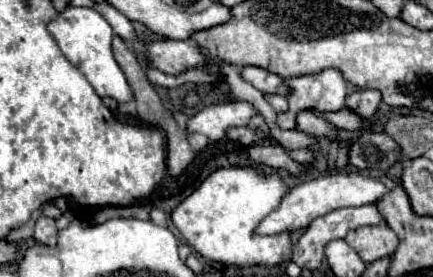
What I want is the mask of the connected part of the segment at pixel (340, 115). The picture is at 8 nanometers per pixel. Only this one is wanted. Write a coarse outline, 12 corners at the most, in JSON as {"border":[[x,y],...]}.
{"border":[[349,109],[325,115],[337,129],[355,131],[367,123]]}

